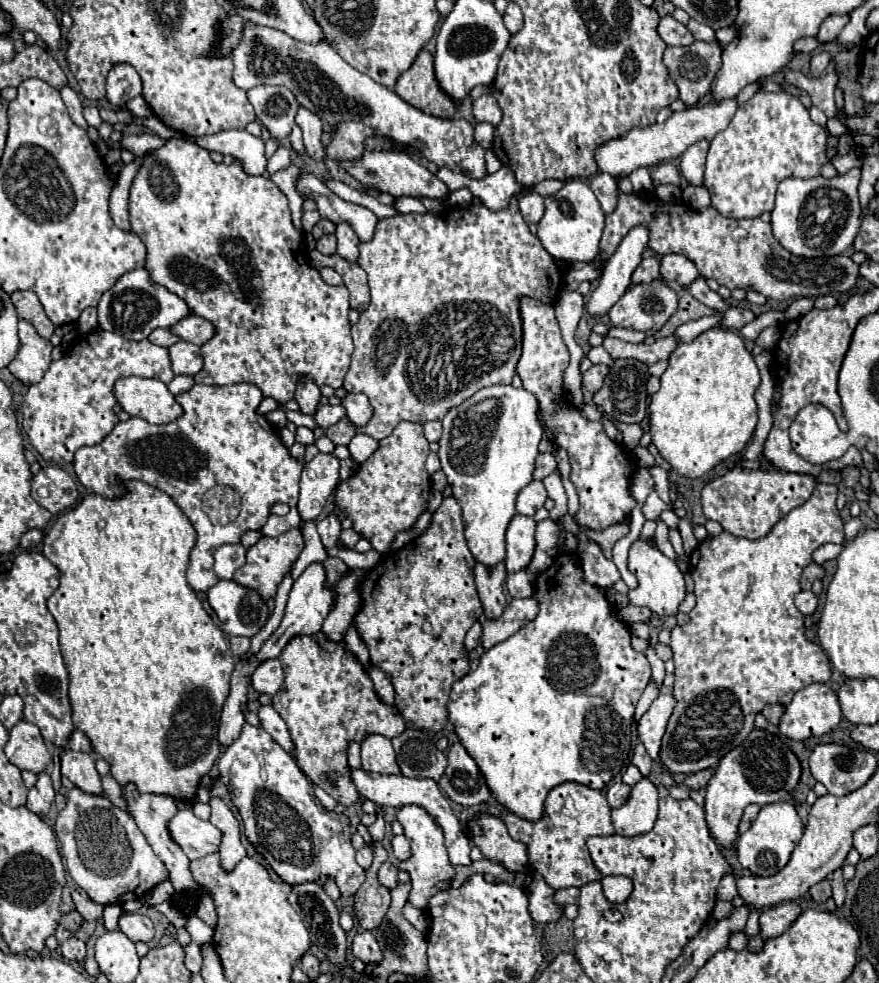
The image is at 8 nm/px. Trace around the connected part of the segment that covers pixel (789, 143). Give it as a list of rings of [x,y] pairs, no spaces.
[[[759,90],[737,108],[729,126],[711,140],[703,184],[711,192],[713,208],[737,220],[771,212],[777,186],[783,178],[819,176],[821,164],[827,162],[825,142],[827,130],[811,122],[799,98],[787,92]]]

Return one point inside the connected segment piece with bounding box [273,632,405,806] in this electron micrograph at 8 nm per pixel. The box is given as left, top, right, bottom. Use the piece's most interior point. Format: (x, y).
(327, 697)

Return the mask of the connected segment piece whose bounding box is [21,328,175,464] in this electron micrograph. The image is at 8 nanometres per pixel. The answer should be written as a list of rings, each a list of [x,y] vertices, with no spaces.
[[[101,328],[81,336],[61,360],[51,362],[43,380],[29,386],[23,398],[23,430],[31,446],[45,460],[69,464],[77,448],[99,444],[119,422],[114,412],[117,401],[111,390],[117,378],[127,376],[155,377],[169,384],[175,374],[167,348],[151,344],[149,340],[131,342]]]

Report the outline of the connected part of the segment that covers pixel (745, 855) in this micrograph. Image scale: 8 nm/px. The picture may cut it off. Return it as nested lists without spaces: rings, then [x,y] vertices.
[[[791,802],[767,804],[761,808],[751,828],[745,834],[741,834],[737,840],[739,862],[745,870],[749,870],[755,876],[773,876],[789,862],[789,856],[795,844],[801,840],[801,834],[803,834],[803,824]]]

